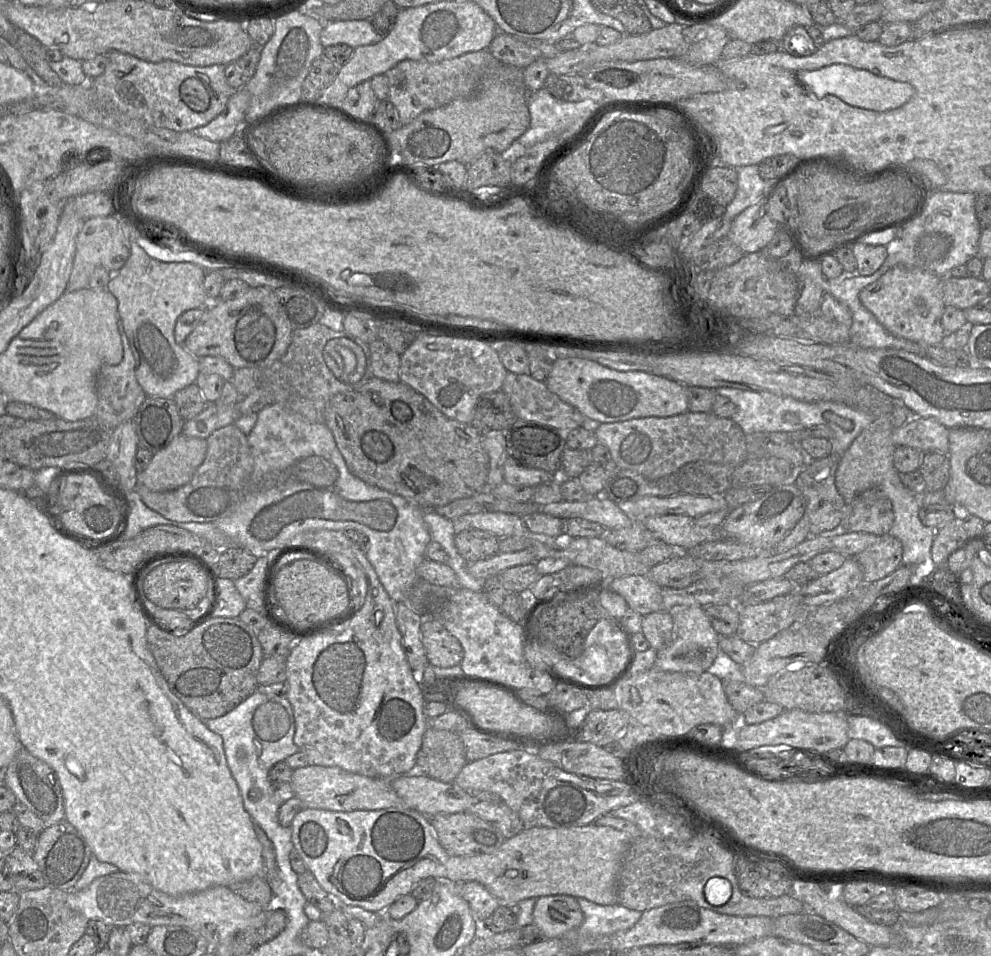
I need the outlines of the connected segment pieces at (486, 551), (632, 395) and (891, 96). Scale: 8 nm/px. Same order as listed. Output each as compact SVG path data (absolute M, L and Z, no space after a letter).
M469 529L456 534L455 546L468 563L475 563L498 554L498 541L492 533Z
M558 358L545 379L548 389L584 416L601 423L612 423L642 417L669 417L688 411L687 386L645 371L619 371L596 361Z
M830 66L825 69L810 72L800 72L799 80L809 84L809 88L818 96L834 95L845 103L875 110L887 111L905 104L913 95L914 88L907 82L899 82L886 77L875 75L867 70L849 66Z

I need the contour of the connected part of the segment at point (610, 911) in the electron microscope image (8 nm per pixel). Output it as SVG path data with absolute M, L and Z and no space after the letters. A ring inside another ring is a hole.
M576 898L584 919L575 929L582 937L612 935L632 928L641 918L640 911L627 909L619 904L599 905L585 898Z

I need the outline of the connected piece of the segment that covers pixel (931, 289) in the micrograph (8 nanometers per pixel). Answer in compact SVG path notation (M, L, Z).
M895 266L878 280L864 287L860 301L891 334L928 346L940 345L944 330L942 316L945 309L943 278L920 268Z

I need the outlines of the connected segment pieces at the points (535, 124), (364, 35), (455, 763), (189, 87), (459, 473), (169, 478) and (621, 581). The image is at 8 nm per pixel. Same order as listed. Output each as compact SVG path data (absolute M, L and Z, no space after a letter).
M544 87L530 93L527 102L530 113L530 125L529 128L515 140L515 150L530 148L536 143L546 141L547 139L565 140L580 128L584 120L596 108L597 104L598 103L591 99L579 102L562 101L555 98Z
M348 20L325 23L320 40L324 48L346 44L355 49L359 46L375 44L384 36L375 31L371 20Z
M428 726L416 757L416 764L422 768L424 775L453 783L467 763L459 733Z
M119 51L106 54L107 66L103 74L89 79L99 95L108 97L127 116L145 121L155 127L177 132L192 131L207 125L226 107L235 92L225 78L225 65L192 66L172 60L149 62Z
M373 376L362 387L355 391L335 394L329 399L325 406L324 423L330 429L351 474L367 484L385 490L391 494L404 497L423 510L435 510L455 500L482 493L487 489L489 456L482 445L482 435L480 435L472 424L465 424L448 418L422 394L416 392L412 387L401 381L390 382Z
M181 433L168 446L154 453L148 466L138 472L138 484L155 492L184 486L203 463L206 452L206 439Z
M625 576L608 583L606 589L621 595L630 609L643 617L662 610L662 588L648 576Z

